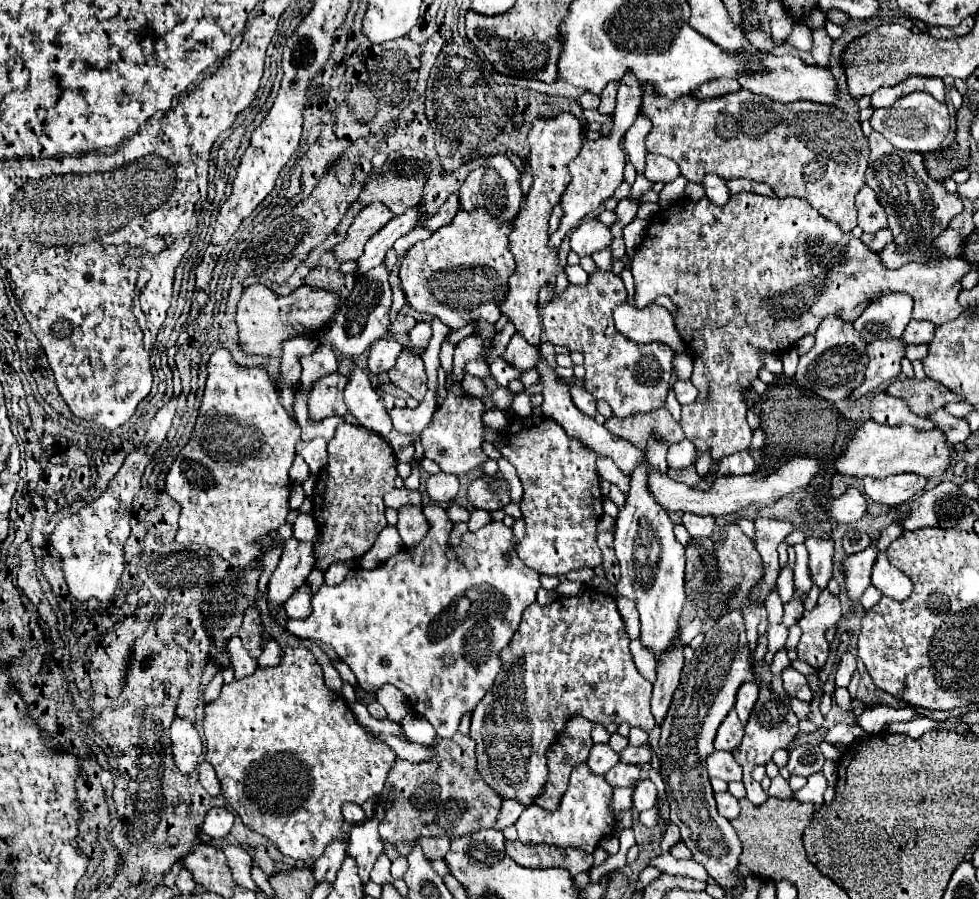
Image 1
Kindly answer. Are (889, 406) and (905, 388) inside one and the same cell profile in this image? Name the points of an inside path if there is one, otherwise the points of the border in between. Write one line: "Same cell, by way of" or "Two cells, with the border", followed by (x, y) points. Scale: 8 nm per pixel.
Two cells, with the border (883, 391), (890, 393), (895, 397), (907, 400), (907, 403), (910, 404), (911, 411), (916, 412), (917, 415), (923, 417), (928, 416)

